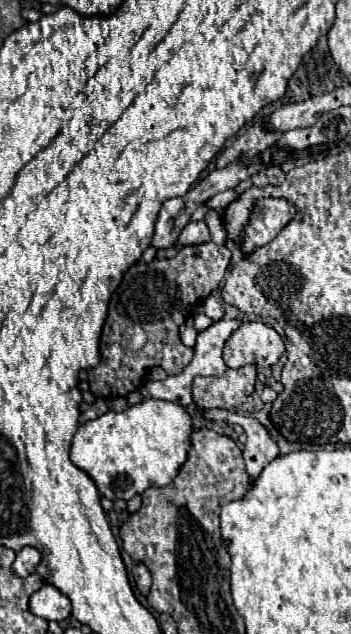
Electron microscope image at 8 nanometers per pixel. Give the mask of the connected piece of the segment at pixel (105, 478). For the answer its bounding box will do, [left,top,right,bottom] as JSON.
[70,400,190,500]

